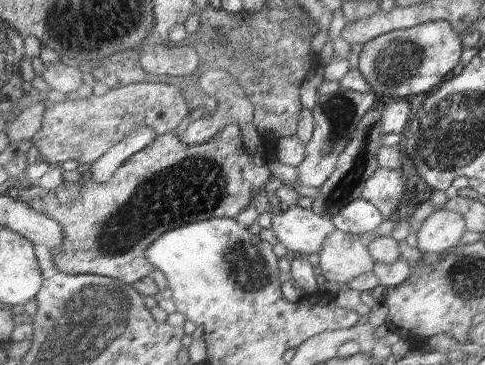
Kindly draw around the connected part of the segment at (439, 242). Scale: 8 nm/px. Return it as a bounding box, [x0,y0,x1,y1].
[415,207,468,255]

